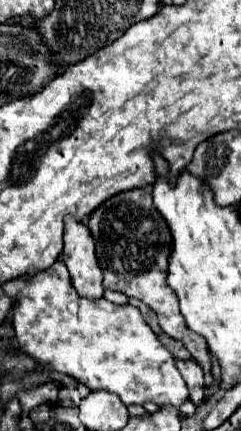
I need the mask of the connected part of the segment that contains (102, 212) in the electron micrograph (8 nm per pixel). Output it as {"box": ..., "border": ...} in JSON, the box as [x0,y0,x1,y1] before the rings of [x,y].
{"box":[87,188,211,372],"border":[[[133,188],[107,198],[87,218],[87,226],[97,242],[97,260],[105,276],[105,288],[143,300],[159,316],[159,326],[163,328],[163,332],[167,332],[175,340],[181,340],[189,348],[191,356],[199,360],[205,372],[211,370],[203,336],[187,330],[185,320],[179,312],[179,302],[175,300],[175,292],[171,292],[165,282],[167,256],[171,254],[171,234],[161,214],[153,208],[151,188]]]}

